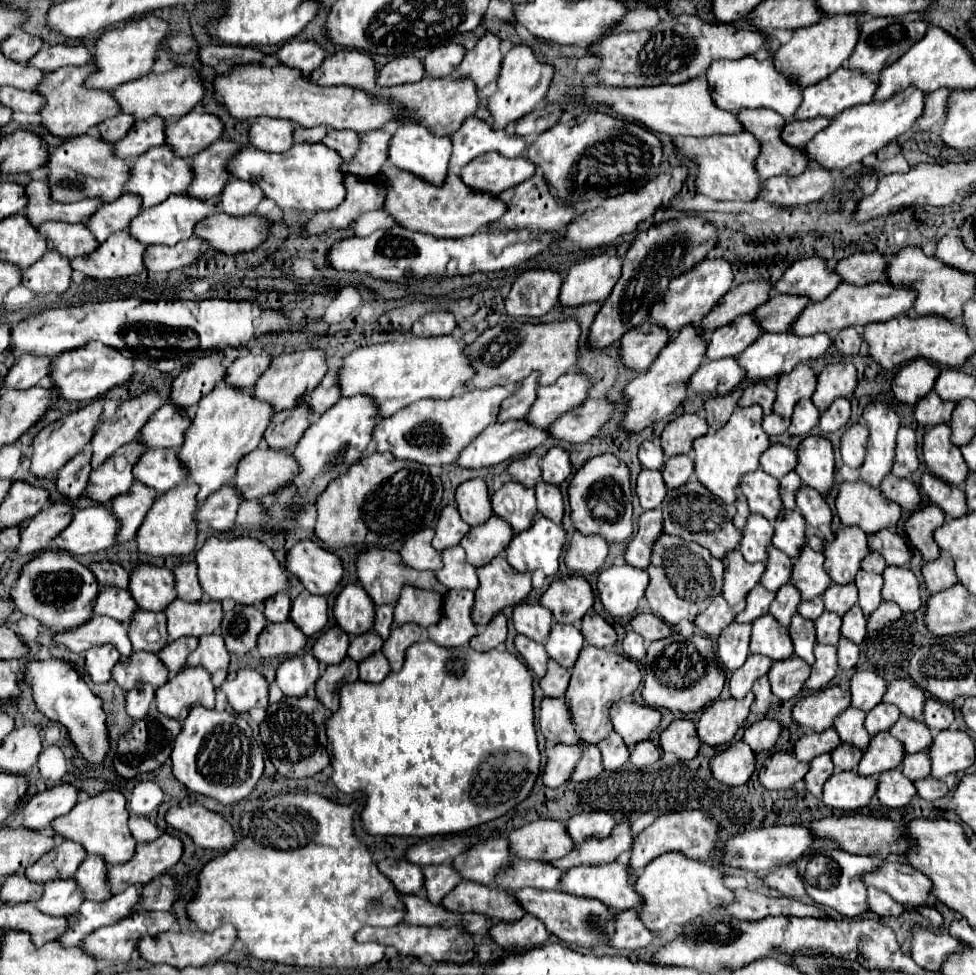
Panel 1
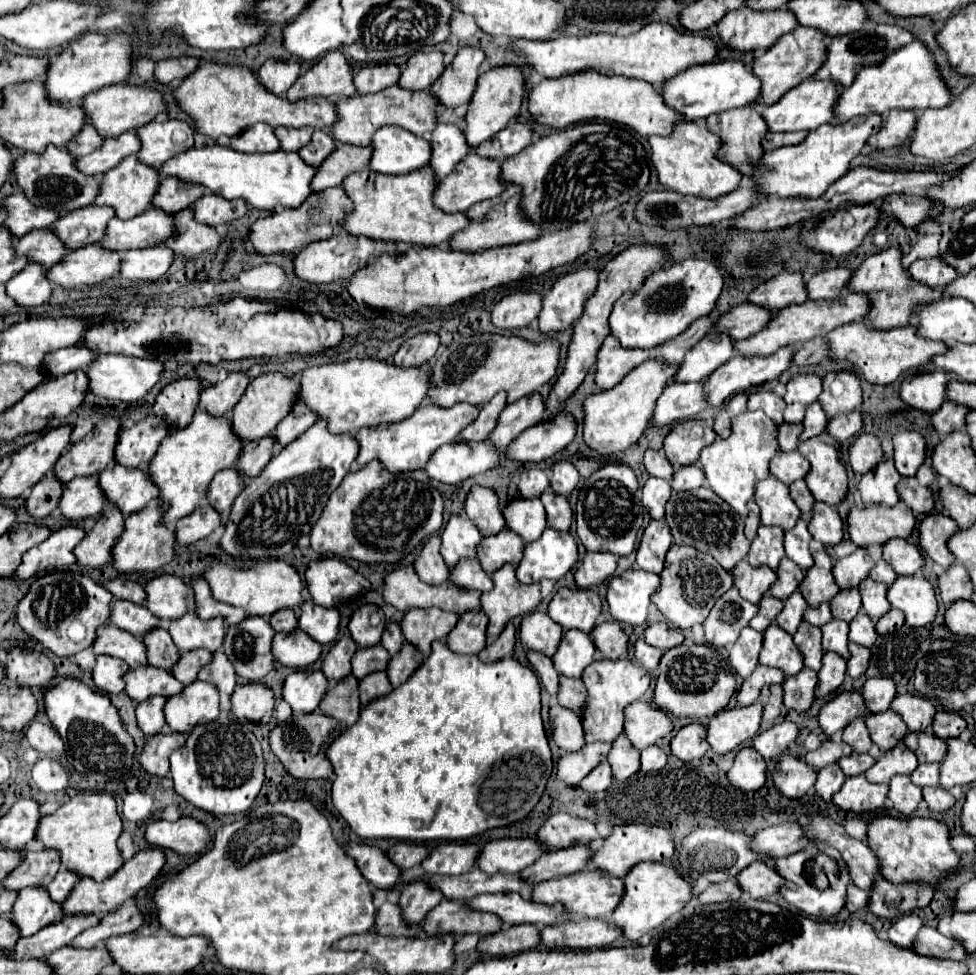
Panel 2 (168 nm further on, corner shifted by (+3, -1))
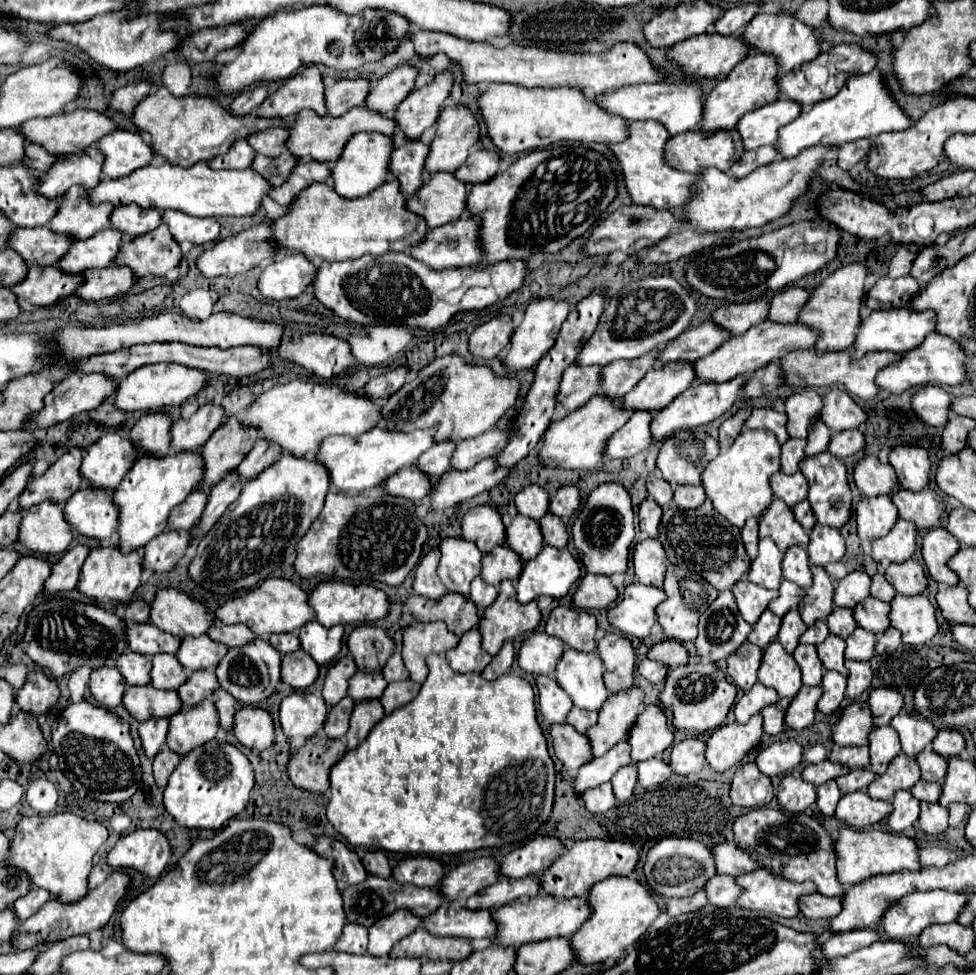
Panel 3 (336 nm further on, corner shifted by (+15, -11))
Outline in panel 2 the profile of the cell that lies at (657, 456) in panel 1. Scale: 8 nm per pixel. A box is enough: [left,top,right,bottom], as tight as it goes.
[645,450,673,480]

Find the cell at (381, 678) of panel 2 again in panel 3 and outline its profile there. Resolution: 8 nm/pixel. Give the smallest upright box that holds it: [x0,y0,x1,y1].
[347,700,385,748]

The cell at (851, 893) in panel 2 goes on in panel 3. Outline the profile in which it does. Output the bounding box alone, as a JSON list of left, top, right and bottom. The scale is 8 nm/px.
[801,894,841,920]

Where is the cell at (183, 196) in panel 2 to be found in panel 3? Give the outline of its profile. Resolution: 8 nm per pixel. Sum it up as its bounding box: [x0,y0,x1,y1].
[113,204,163,238]

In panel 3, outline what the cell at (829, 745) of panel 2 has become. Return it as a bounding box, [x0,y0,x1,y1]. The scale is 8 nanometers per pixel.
[803,760,849,786]

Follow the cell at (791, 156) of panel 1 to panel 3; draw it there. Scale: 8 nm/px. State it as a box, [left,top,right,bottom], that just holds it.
[667,130,745,174]

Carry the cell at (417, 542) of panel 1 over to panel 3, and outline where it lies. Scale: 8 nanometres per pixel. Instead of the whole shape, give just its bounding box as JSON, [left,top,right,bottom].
[413,548,447,598]

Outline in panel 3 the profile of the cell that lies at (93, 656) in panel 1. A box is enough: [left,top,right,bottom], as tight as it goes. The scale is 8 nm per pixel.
[91,666,125,708]

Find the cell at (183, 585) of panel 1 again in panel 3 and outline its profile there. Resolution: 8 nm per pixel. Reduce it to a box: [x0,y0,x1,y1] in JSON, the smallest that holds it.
[207,622,255,648]

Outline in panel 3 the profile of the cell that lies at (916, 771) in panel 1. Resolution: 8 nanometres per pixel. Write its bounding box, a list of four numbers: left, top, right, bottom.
[911,780,941,802]

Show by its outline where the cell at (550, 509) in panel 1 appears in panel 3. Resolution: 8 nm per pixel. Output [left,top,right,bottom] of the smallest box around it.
[539,512,569,548]

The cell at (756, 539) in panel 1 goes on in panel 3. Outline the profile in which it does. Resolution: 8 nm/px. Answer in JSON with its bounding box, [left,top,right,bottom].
[747,538,783,588]

